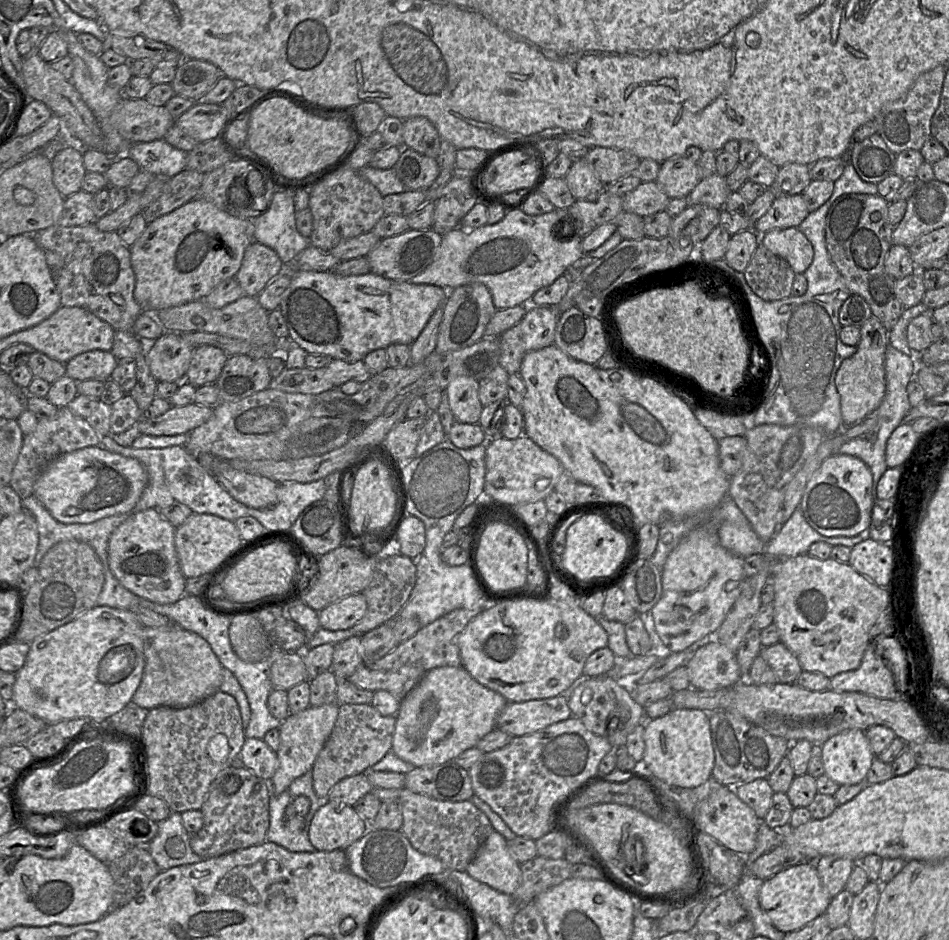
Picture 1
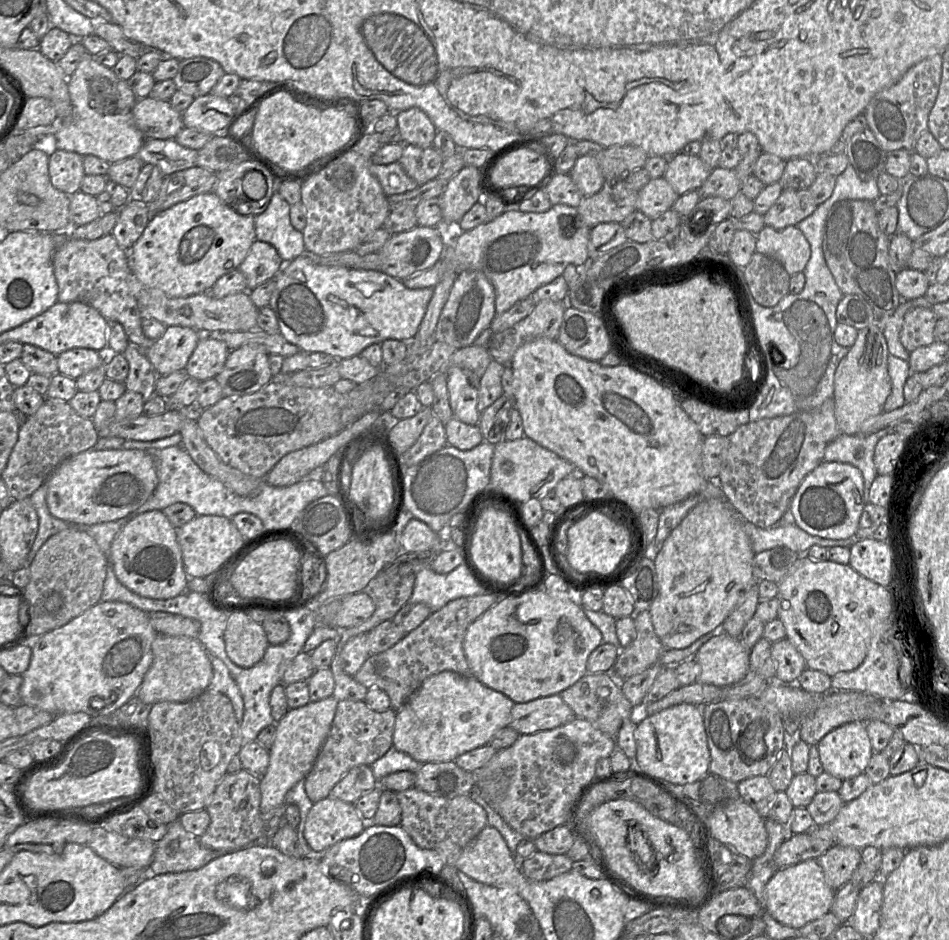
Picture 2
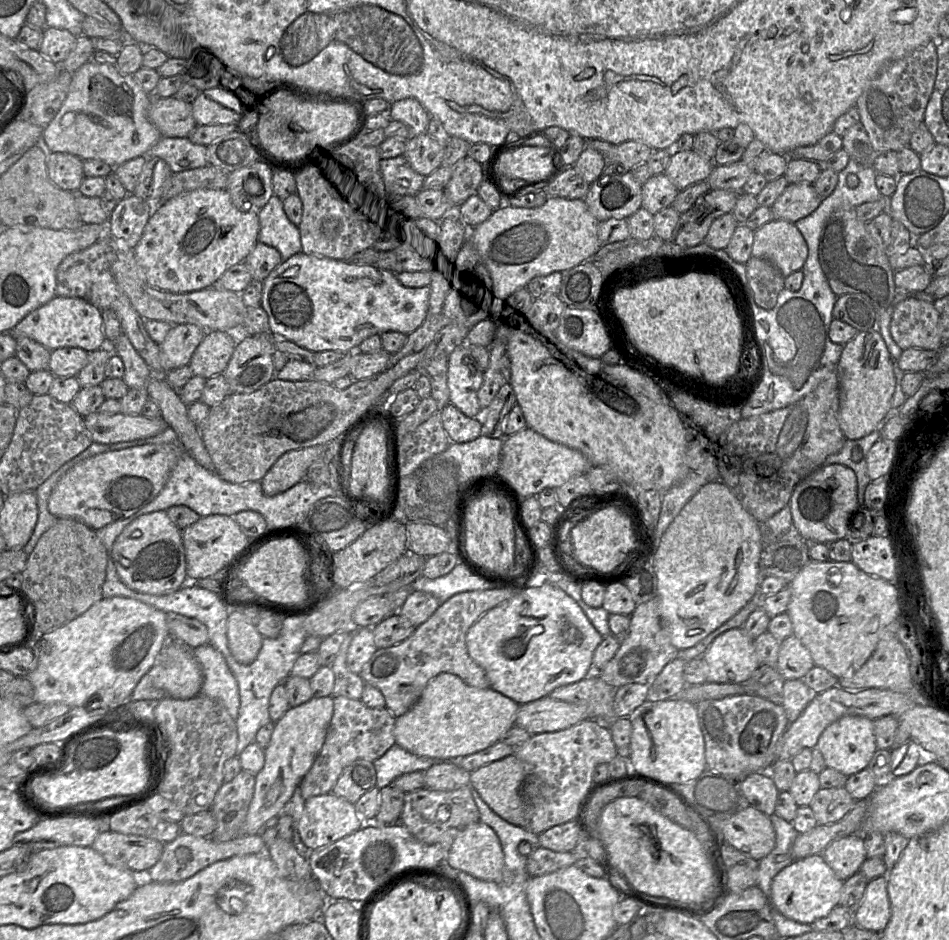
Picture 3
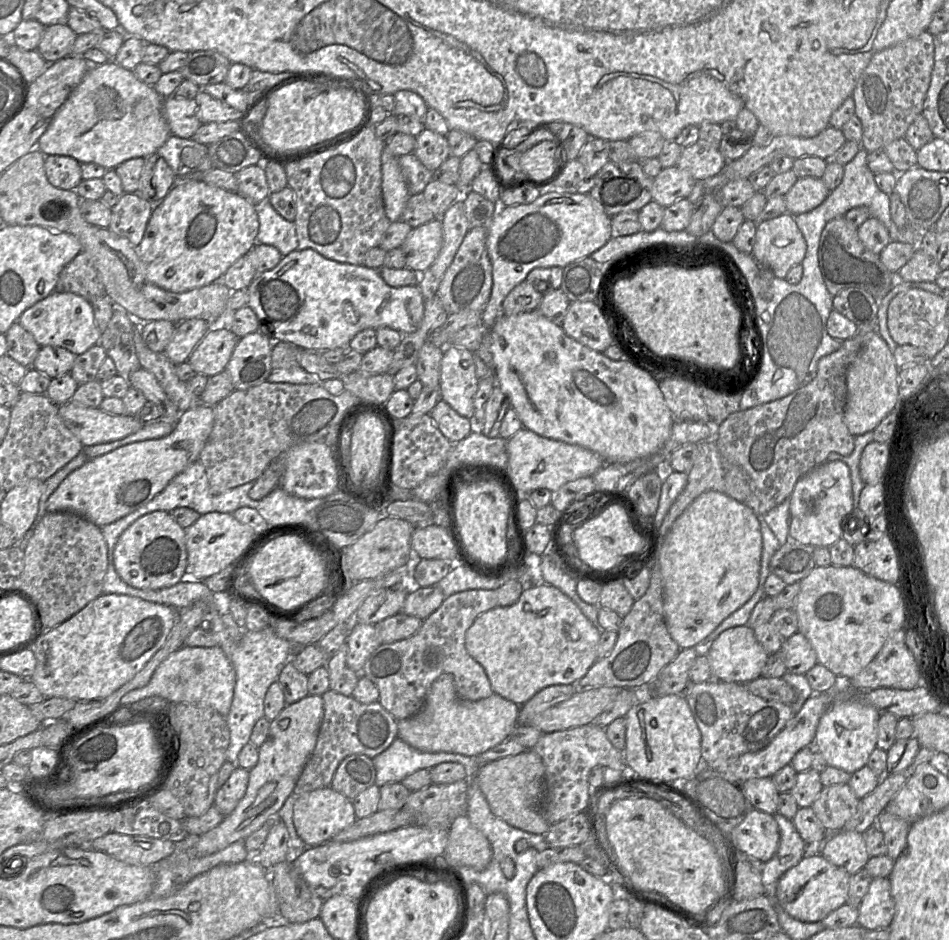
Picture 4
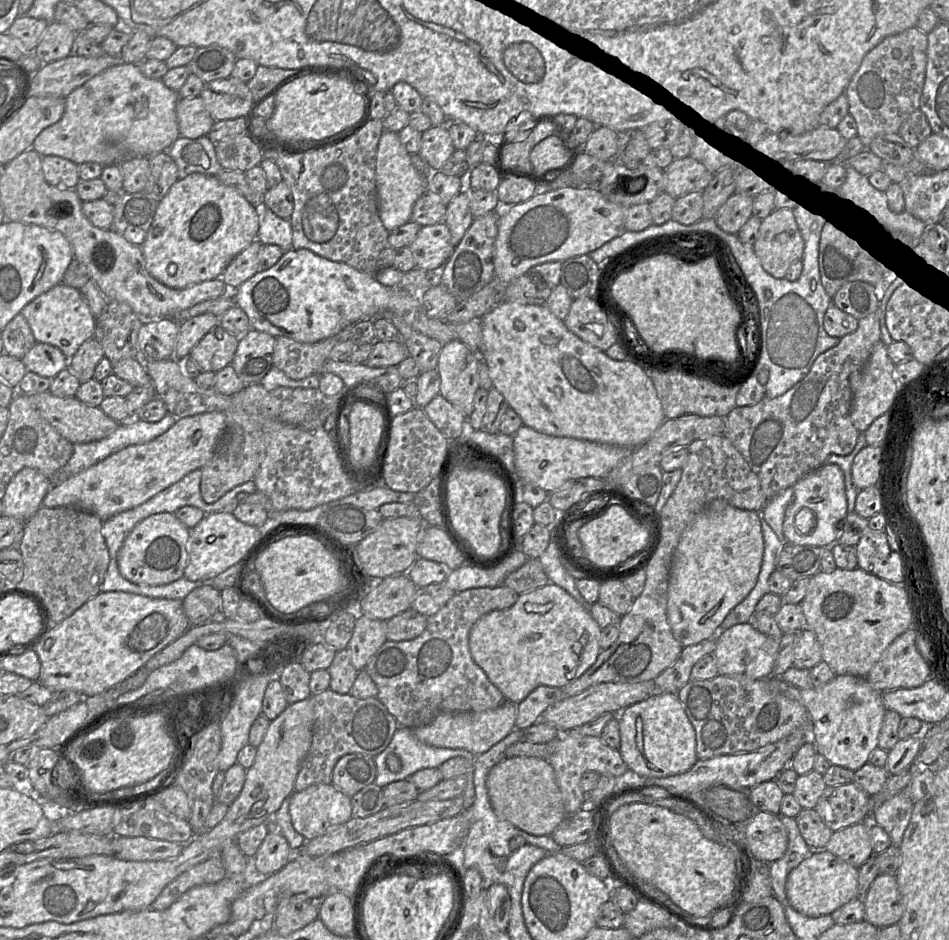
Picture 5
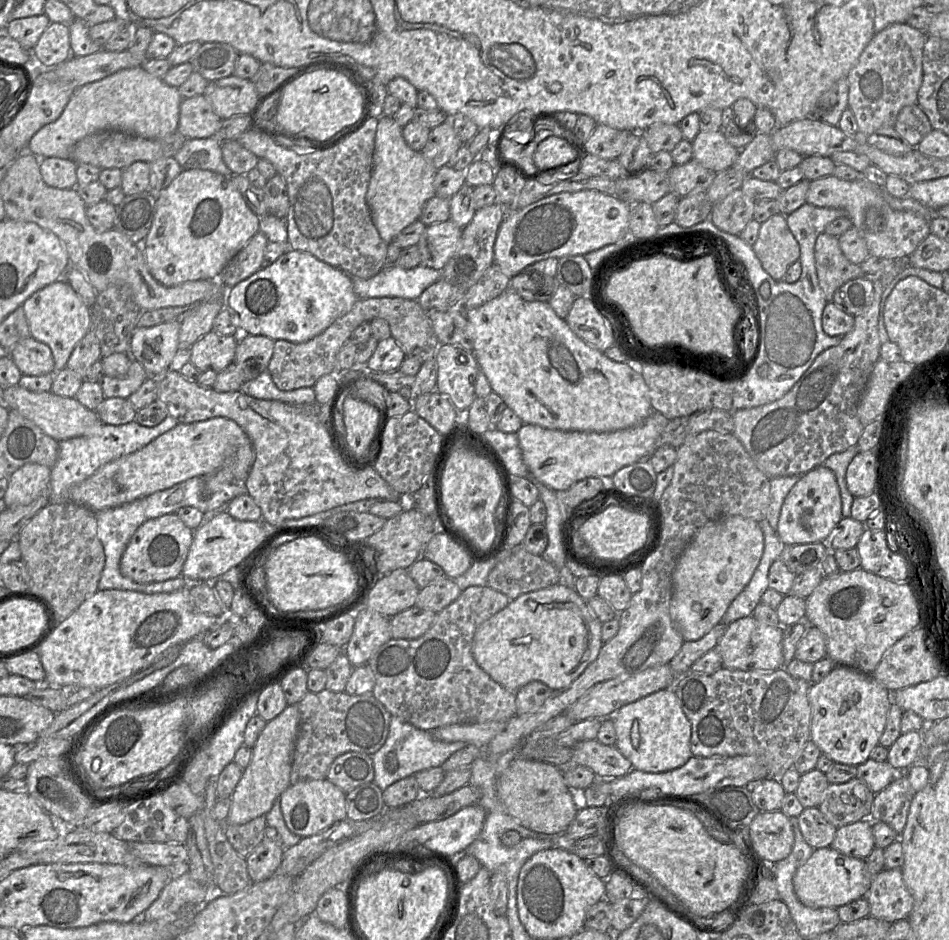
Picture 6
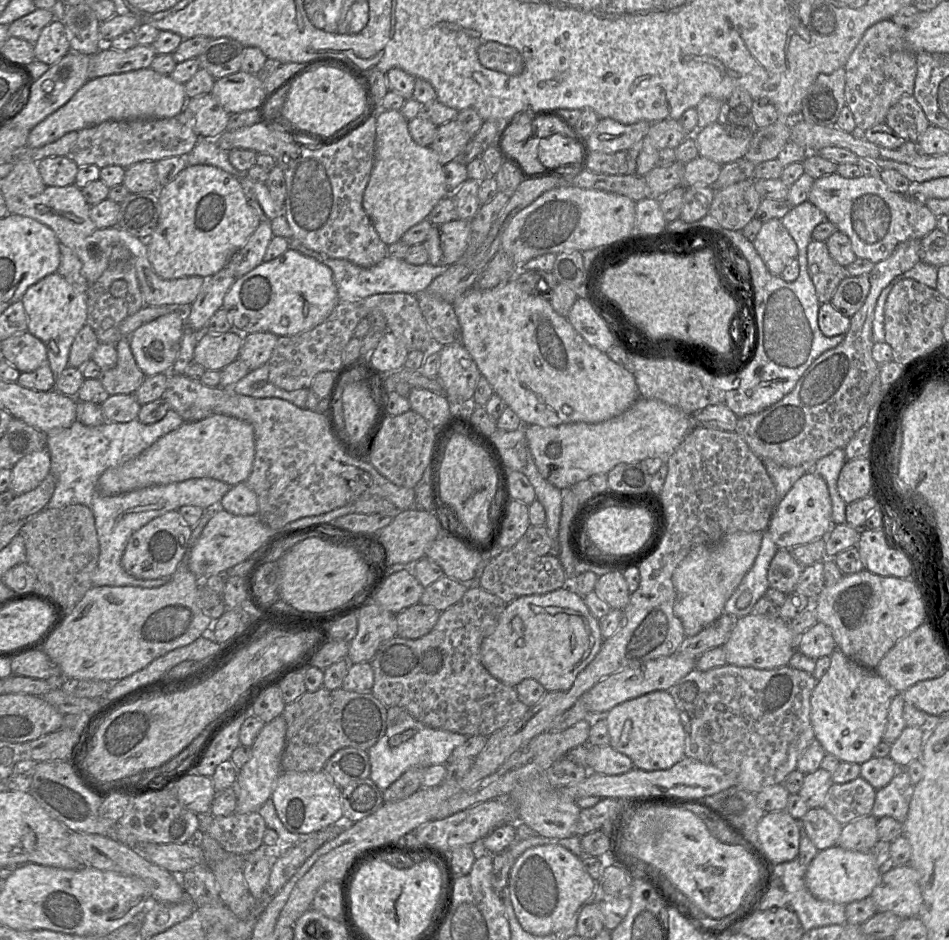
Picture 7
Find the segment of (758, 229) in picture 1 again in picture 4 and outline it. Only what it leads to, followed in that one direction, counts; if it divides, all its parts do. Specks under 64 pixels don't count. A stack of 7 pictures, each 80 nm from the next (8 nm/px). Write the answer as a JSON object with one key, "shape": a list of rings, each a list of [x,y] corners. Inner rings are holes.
{"shape":[[[800,178],[785,194],[787,213],[797,216],[812,211],[821,205],[830,191],[821,179]]]}

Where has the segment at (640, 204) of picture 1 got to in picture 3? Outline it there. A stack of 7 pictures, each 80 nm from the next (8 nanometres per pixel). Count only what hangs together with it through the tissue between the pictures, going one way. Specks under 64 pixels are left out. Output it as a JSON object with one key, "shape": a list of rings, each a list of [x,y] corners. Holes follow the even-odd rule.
{"shape":[[[665,173],[653,175],[642,186],[642,208],[655,215],[671,207],[679,192]]]}

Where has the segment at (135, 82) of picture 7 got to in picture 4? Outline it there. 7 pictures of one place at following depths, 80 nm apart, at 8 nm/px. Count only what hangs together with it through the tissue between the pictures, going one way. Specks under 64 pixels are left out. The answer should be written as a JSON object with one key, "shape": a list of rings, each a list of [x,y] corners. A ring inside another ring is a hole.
{"shape":[[[114,60],[92,65],[52,117],[49,126],[38,139],[38,147],[45,155],[70,156],[80,164],[95,163],[107,170],[115,169],[131,158],[146,158],[155,154],[171,135],[163,116],[164,99],[154,86],[140,81],[133,70],[120,66]]]}

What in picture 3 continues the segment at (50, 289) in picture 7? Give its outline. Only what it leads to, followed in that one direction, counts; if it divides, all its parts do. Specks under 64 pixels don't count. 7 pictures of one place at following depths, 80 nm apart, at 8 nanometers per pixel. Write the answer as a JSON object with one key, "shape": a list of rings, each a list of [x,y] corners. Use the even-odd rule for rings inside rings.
{"shape":[[[56,295],[27,314],[11,331],[6,333],[11,333],[15,338],[27,336],[50,350],[61,347],[78,347],[91,352],[107,345],[101,311],[81,298]]]}

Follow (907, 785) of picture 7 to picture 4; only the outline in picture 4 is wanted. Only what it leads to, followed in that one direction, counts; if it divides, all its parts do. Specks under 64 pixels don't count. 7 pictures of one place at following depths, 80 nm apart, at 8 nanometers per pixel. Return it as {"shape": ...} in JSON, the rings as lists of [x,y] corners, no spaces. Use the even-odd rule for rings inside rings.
{"shape":[[[883,811],[877,818],[876,826],[882,832],[887,847],[886,855],[896,860],[906,847],[910,823]]]}

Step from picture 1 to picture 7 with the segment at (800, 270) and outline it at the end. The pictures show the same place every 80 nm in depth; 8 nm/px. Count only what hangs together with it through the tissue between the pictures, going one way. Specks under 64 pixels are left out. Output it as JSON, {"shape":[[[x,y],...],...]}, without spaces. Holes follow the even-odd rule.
{"shape":[[[780,219],[764,222],[752,243],[768,270],[777,276],[798,255],[796,242]]]}

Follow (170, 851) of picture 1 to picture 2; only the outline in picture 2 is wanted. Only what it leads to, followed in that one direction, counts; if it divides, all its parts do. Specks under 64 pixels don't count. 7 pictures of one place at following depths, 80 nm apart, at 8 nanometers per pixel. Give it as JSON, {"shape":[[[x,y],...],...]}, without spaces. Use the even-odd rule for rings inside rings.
{"shape":[[[179,819],[166,824],[166,835],[155,842],[149,875],[197,870],[224,854],[201,845],[199,837],[187,832]]]}

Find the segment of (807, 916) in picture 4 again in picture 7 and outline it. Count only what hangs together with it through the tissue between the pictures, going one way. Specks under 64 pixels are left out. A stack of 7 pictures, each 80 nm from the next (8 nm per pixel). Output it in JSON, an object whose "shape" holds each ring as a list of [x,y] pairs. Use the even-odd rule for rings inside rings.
{"shape":[[[835,845],[817,853],[807,868],[805,884],[814,897],[847,905],[869,897],[883,869],[878,867],[870,852],[852,851]]]}

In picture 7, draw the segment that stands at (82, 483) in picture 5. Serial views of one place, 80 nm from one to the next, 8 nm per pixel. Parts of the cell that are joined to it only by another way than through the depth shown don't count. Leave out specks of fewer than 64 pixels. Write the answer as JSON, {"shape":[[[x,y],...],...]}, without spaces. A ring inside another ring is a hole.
{"shape":[[[215,414],[202,420],[184,422],[137,457],[105,470],[96,483],[102,496],[114,496],[155,485],[193,478],[213,478],[234,486],[246,482],[255,458],[255,436],[251,424],[238,418]]]}

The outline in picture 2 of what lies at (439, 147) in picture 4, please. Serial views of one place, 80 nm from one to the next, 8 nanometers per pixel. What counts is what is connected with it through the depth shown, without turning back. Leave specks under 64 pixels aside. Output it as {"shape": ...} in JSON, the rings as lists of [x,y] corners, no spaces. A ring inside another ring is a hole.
{"shape":[[[404,144],[403,154],[398,162],[409,177],[418,185],[423,185],[438,177],[444,159],[433,146],[420,148]]]}

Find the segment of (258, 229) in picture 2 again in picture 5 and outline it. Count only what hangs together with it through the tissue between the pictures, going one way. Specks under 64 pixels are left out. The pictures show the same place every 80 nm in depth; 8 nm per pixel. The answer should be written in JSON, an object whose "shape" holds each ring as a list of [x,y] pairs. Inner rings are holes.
{"shape":[[[264,206],[260,210],[261,219],[257,239],[263,245],[278,245],[283,251],[292,249],[292,226],[290,220],[278,217]]]}

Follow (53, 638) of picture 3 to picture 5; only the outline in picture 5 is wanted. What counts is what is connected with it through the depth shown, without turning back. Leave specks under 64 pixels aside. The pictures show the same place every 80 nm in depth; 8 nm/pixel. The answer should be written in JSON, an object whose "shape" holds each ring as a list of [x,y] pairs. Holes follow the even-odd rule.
{"shape":[[[121,591],[100,592],[72,615],[54,624],[34,647],[41,663],[38,681],[52,691],[74,690],[84,697],[99,694],[122,682],[146,662],[178,639],[189,628],[182,600],[149,598]]]}

